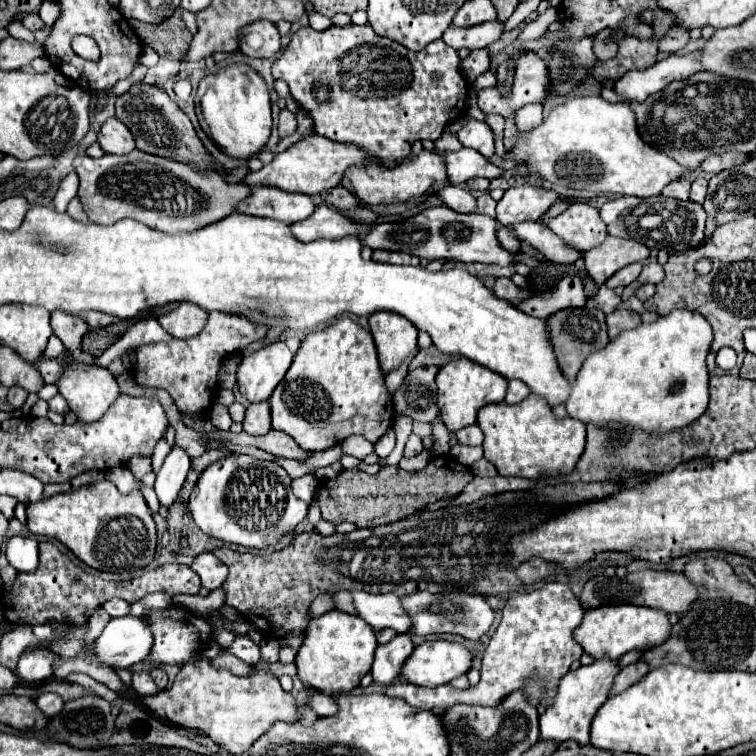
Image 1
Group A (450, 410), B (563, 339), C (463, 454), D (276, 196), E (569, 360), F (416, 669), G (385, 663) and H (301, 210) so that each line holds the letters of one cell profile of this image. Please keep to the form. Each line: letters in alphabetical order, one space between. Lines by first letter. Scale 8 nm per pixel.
A
B E
C
D H
F
G

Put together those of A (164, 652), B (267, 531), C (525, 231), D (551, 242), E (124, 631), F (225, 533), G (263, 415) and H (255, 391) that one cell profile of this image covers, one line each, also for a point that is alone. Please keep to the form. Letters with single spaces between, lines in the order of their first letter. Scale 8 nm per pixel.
A
B F
C D
E
G
H

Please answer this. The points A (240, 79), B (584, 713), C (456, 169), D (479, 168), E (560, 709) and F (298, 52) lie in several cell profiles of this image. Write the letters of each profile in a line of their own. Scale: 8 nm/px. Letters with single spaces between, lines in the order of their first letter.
A
B E
C D
F

